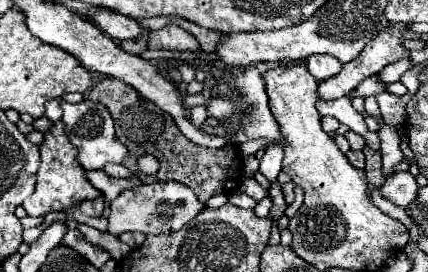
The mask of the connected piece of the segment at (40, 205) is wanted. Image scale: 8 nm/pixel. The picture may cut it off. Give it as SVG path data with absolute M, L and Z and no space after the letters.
M62 121L52 123L52 127L44 133L44 143L40 145L40 157L42 157L42 163L40 163L40 169L38 169L36 191L22 203L22 207L26 209L26 213L30 217L44 217L50 211L64 211L68 207L74 207L76 203L80 203L84 199L102 197L100 191L96 191L96 187L92 187L88 183L86 169L78 163L78 159L76 159L78 151L70 143Z

